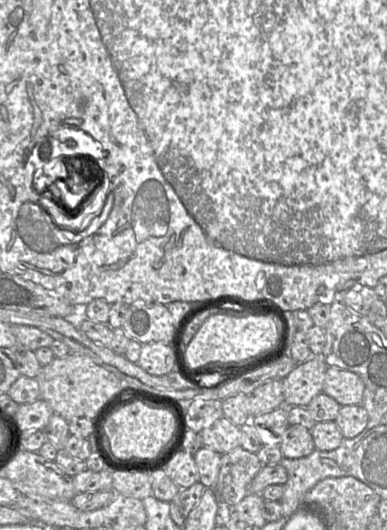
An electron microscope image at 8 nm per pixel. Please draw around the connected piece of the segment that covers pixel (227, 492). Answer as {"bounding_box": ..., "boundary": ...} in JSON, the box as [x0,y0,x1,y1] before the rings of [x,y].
{"bounding_box":[212,446,263,506],"boundary":[[[240,446],[222,454],[217,481],[212,487],[218,504],[236,506],[251,493],[253,480],[263,466],[256,453]]]}

